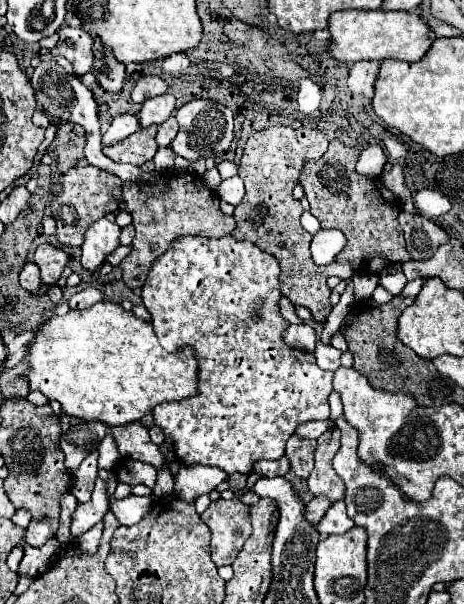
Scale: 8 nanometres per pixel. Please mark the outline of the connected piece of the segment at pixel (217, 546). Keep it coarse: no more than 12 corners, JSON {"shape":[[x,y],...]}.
{"shape":[[213,502],[211,560],[231,564],[251,536],[251,506]]}

